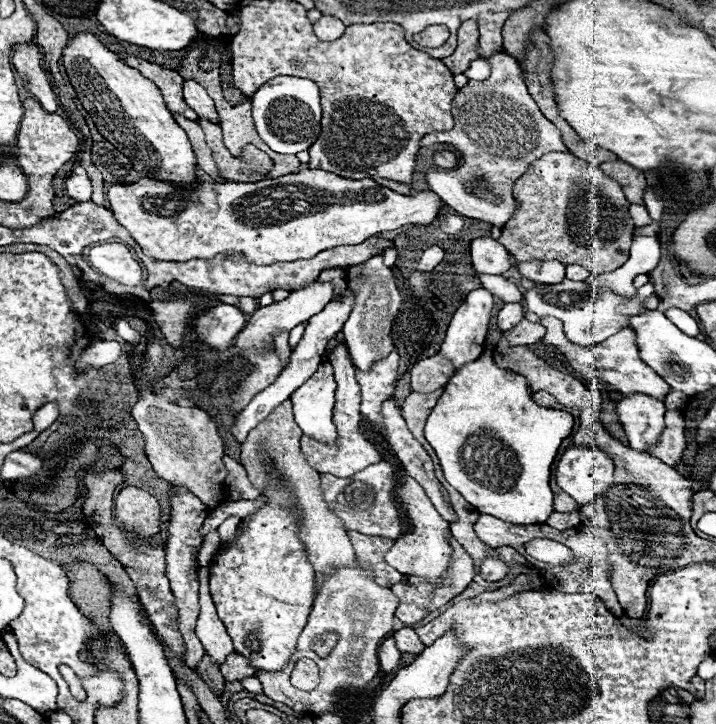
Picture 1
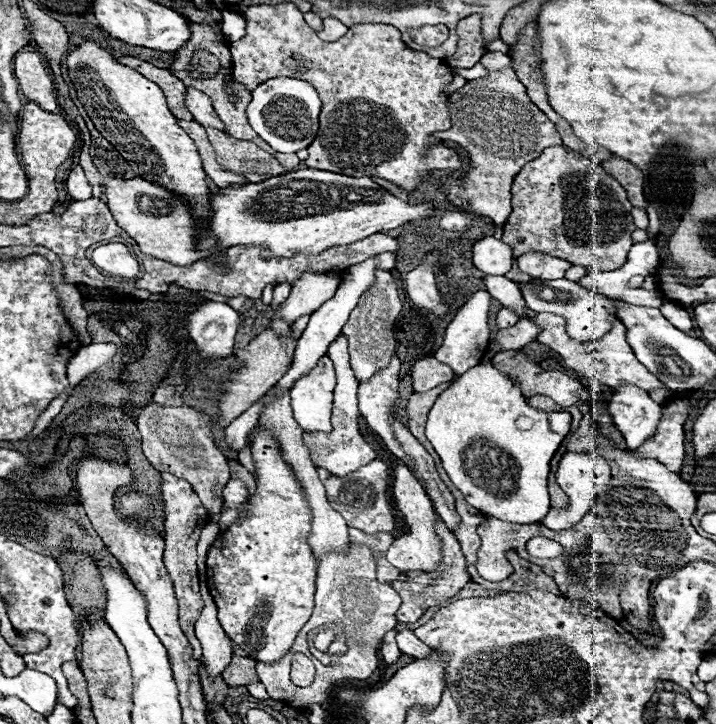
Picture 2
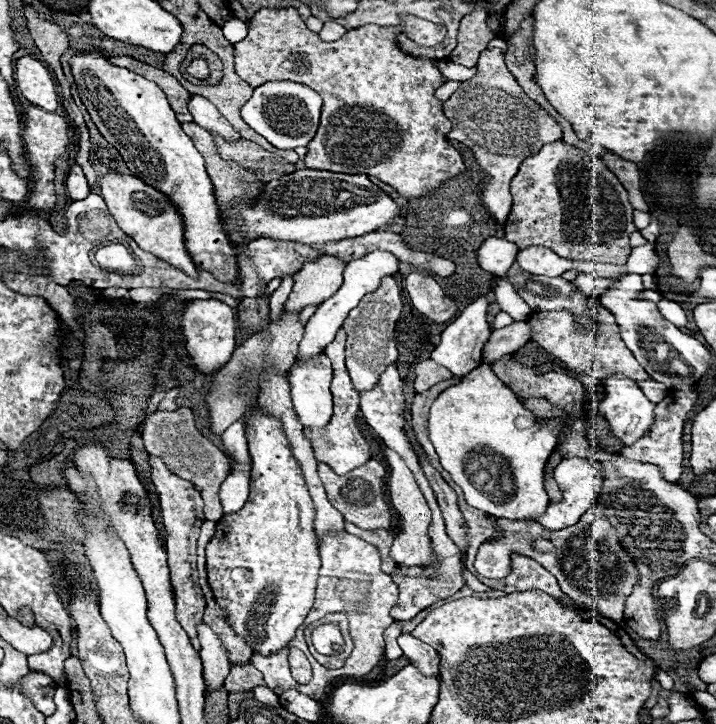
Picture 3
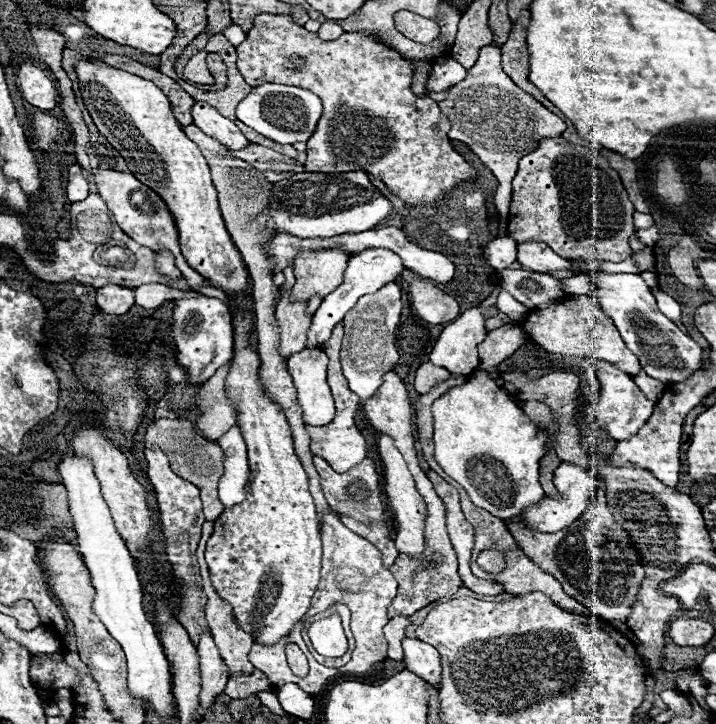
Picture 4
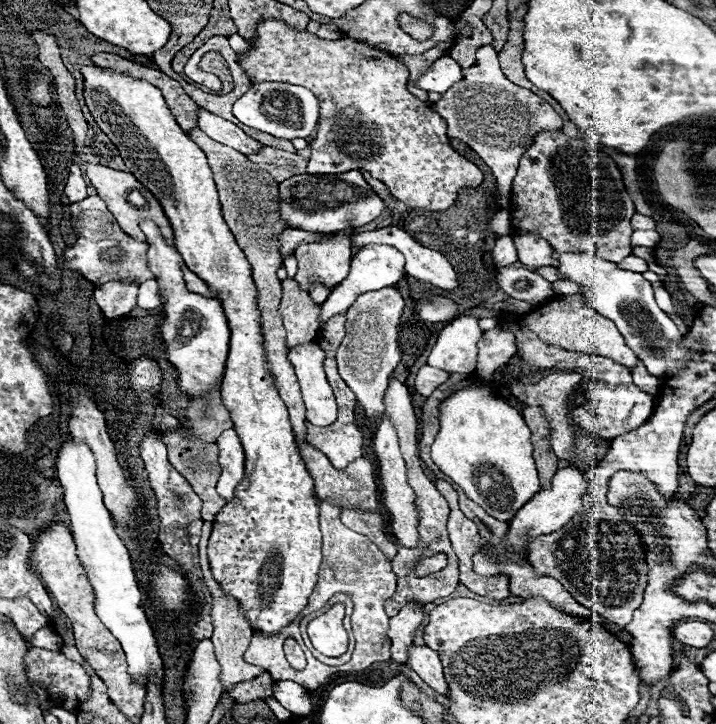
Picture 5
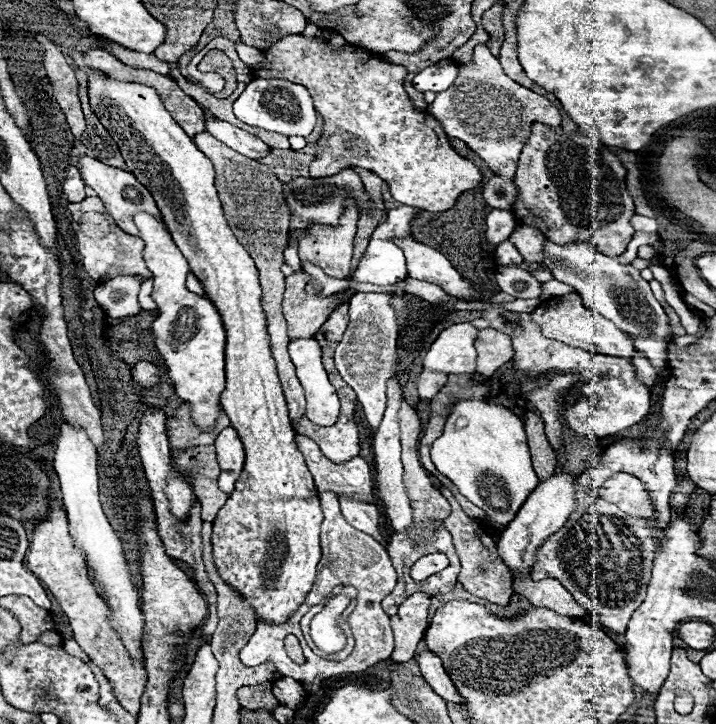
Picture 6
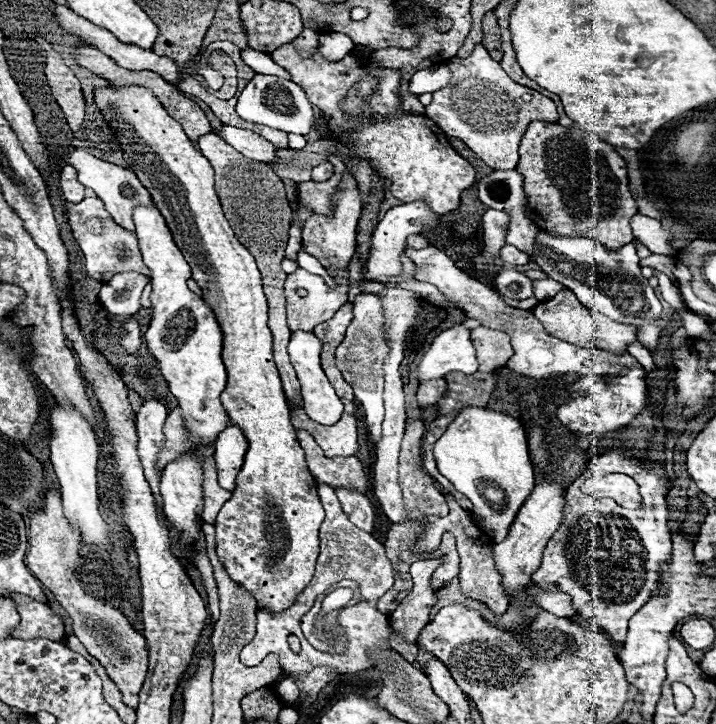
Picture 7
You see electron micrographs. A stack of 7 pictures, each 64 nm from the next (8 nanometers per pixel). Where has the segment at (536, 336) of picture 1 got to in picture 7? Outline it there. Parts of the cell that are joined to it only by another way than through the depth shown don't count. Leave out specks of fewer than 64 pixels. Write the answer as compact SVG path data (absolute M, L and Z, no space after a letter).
M478 326L472 330L470 338L472 338L472 344L476 348L480 372L494 372L496 368L504 366L506 360L512 358L514 348L512 348L510 336L506 332Z

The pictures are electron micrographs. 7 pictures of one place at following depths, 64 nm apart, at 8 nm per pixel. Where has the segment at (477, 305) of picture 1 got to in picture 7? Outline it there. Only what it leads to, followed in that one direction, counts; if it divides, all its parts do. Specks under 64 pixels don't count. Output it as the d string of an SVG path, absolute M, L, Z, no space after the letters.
M464 326L444 330L430 344L416 368L416 380L420 384L426 380L446 378L446 374L452 370L466 374L474 374L478 370L474 346L470 342L470 330Z

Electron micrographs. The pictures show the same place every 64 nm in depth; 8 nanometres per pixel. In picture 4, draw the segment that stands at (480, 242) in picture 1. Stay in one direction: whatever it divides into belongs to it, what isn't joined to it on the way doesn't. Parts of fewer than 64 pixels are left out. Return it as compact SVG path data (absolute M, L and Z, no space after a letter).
M502 236L492 240L486 246L486 262L494 268L494 270L502 270L502 268L510 268L512 262L516 262L516 242L510 236Z

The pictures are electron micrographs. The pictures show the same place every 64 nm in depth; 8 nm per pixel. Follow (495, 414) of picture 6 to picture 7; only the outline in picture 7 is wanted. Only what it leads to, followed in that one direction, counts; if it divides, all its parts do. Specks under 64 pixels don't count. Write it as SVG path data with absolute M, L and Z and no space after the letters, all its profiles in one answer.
M464 408L434 444L434 458L438 470L456 486L456 490L472 500L474 508L470 520L482 528L492 542L506 540L520 506L530 498L536 486L522 424L488 408Z

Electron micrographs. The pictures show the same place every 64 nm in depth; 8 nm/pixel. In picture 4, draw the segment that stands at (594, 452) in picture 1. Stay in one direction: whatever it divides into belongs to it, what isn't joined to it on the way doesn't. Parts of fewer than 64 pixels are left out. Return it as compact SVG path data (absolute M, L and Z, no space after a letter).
M562 462L556 472L554 472L554 484L556 484L556 490L558 490L558 496L550 498L546 496L542 502L538 502L538 508L526 508L518 518L518 522L538 530L538 532L558 532L562 528L566 528L568 524L572 524L576 520L578 514L582 514L586 510L586 504L588 504L588 498L592 496L594 492L594 478L590 476L590 472L582 470L580 466L576 464L570 464L570 462Z

